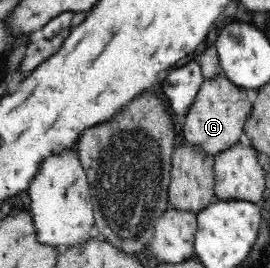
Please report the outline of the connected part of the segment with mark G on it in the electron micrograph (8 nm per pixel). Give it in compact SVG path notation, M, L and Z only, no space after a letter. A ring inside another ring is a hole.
M224 74L205 78L180 124L183 126L185 143L202 148L214 157L219 151L245 137L244 125L251 107L252 102L248 98L246 88L237 86Z

